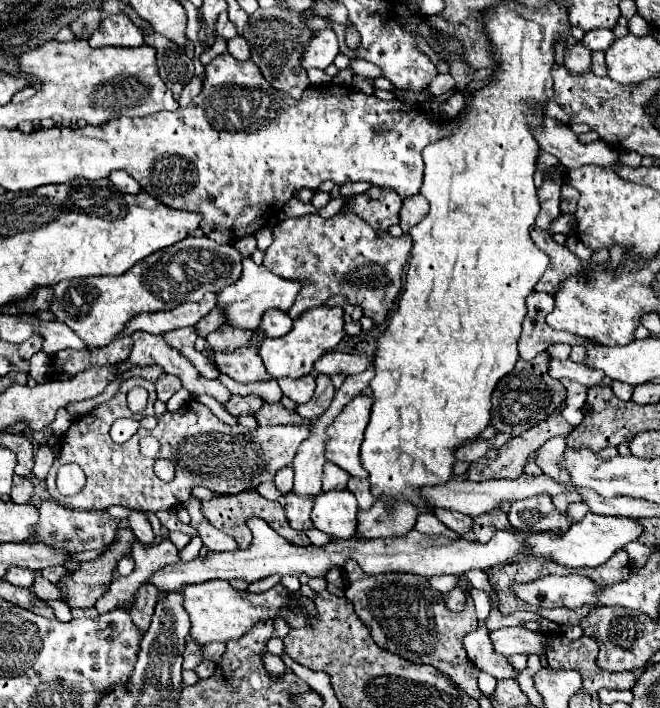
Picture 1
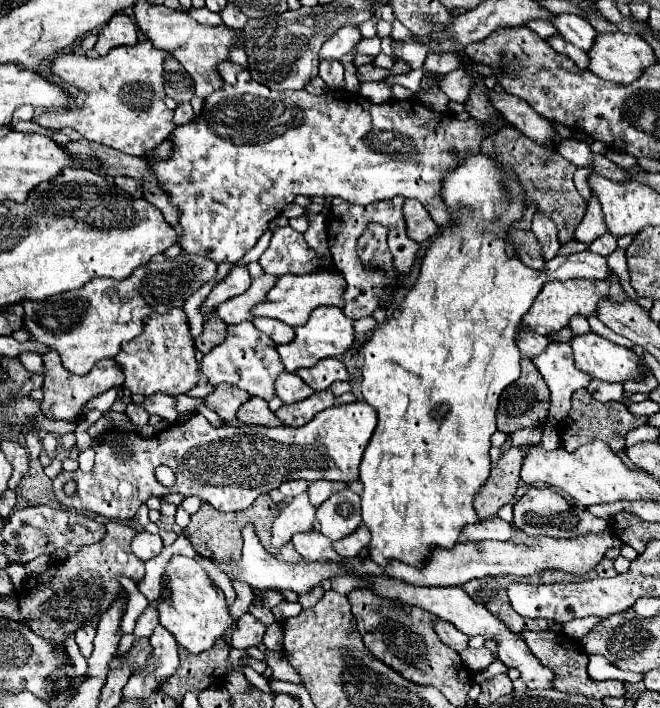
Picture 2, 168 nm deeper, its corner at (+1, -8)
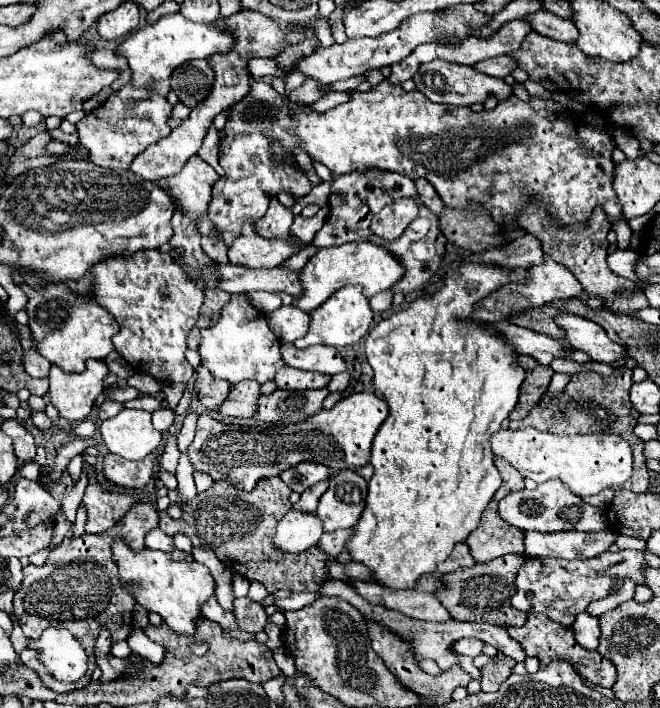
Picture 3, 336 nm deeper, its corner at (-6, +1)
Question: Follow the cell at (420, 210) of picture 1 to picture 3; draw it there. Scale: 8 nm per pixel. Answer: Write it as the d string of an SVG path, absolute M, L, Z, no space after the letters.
M414 179L416 183L416 189L418 189L418 195L422 199L422 203L434 213L434 215L440 215L442 209L444 209L444 203L440 199L440 195L436 193L436 189L432 187L432 183L428 183L426 179Z

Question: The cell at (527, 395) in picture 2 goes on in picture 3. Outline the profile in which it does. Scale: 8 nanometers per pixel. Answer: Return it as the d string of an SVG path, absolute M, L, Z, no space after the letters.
M520 355L516 361L520 363L520 367L524 367L526 379L524 379L524 385L520 387L520 397L518 397L514 411L510 413L510 419L520 421L540 401L540 397L544 395L544 391L550 385L550 377L554 371L550 367L540 367L540 363L536 363L536 359L528 359L526 355Z

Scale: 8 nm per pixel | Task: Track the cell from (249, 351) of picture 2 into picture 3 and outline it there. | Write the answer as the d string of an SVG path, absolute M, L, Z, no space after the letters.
M244 293L230 295L230 301L224 305L218 323L214 327L202 329L200 337L200 361L204 367L208 367L214 379L226 379L228 383L254 379L258 383L264 383L272 381L276 371L284 367L284 361L280 357L280 341L268 327L264 313L252 307L252 303L248 303L248 295Z

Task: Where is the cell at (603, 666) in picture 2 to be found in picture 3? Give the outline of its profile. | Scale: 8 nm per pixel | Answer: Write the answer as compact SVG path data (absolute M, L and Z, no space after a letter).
M584 611L584 613L576 615L576 621L572 623L572 629L574 629L576 641L578 641L584 649L596 651L596 647L598 647L598 633L600 633L598 617L594 617L594 615L590 615L590 613Z

